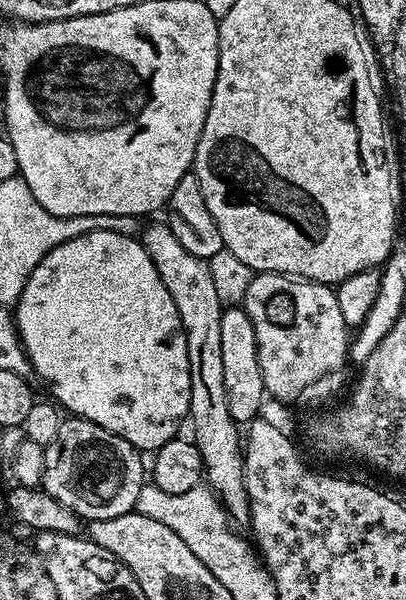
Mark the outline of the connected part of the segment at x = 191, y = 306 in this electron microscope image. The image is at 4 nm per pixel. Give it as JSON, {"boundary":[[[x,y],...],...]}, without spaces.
{"boundary":[[[146,225],[141,230],[140,240],[143,247],[148,251],[148,255],[154,264],[154,270],[160,275],[164,287],[168,287],[168,295],[172,295],[172,303],[176,303],[176,311],[180,315],[182,330],[186,332],[188,371],[192,379],[188,421],[189,424],[194,424],[192,440],[202,456],[205,480],[210,488],[218,494],[222,504],[226,506],[231,522],[249,522],[250,496],[246,490],[246,476],[242,473],[244,447],[240,442],[240,425],[239,422],[232,419],[232,415],[228,411],[227,396],[224,395],[224,362],[222,362],[220,356],[220,319],[224,307],[220,303],[220,295],[216,295],[216,283],[212,279],[210,262],[199,257],[193,248],[185,249],[182,246],[181,239],[166,225]]]}

